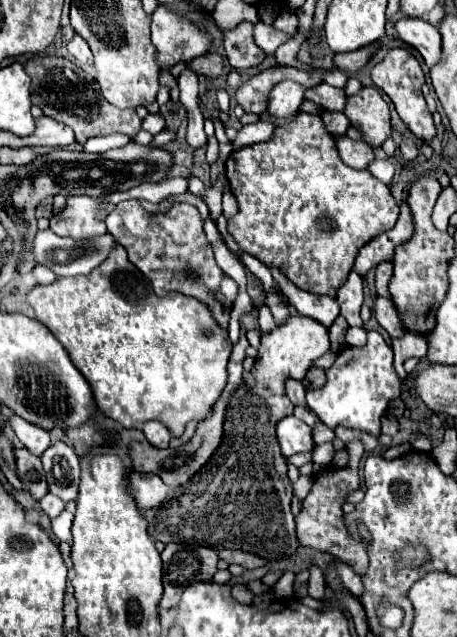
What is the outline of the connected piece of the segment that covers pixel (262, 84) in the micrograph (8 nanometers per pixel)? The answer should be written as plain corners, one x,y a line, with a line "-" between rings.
275,66
275,68
263,70
263,72
251,76
247,82
243,82
235,92
235,102
245,112
261,114
267,108
267,96
275,84
279,84
283,80
293,80
293,82
301,82
305,88
311,88
311,86
323,84
325,74
327,74
327,70
303,72
297,68
289,68
289,66

